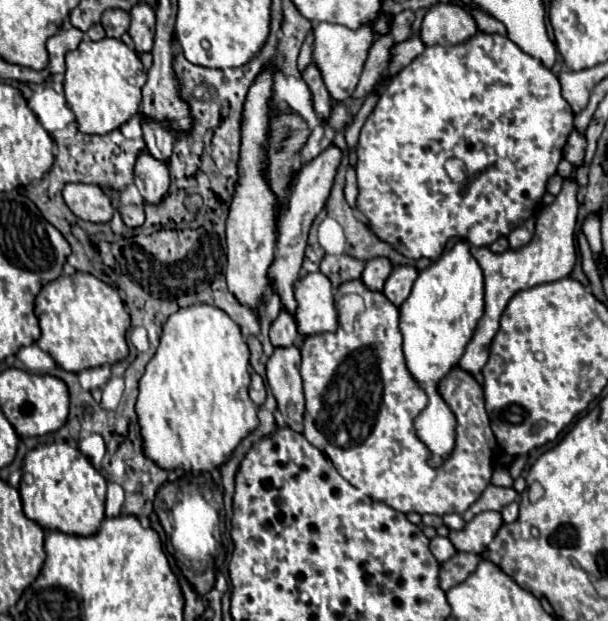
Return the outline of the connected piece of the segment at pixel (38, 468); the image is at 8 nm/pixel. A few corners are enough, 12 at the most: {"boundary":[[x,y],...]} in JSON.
{"boundary":[[75,446],[25,456],[23,512],[45,530],[93,536],[107,480]]}

